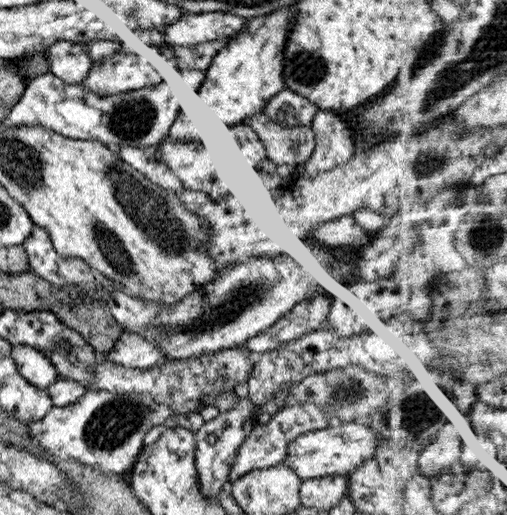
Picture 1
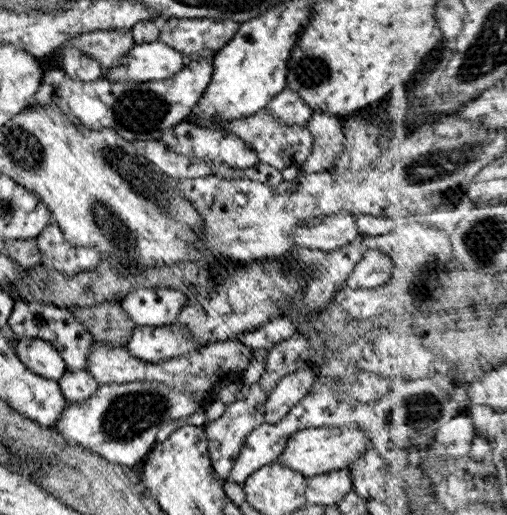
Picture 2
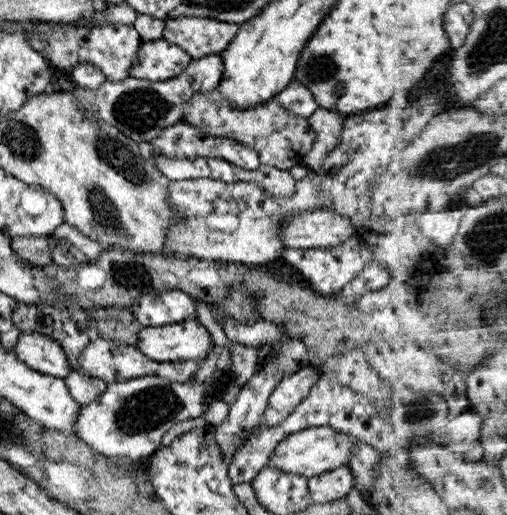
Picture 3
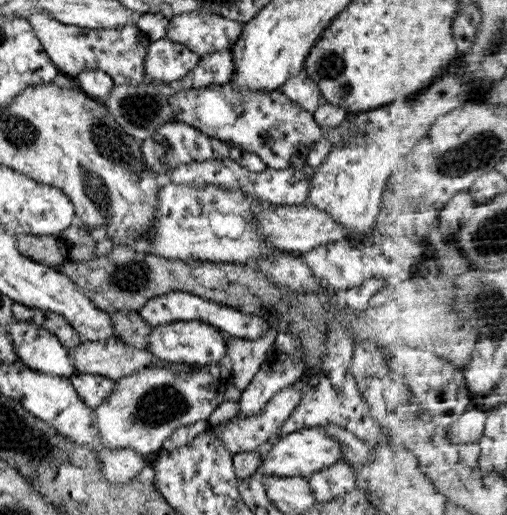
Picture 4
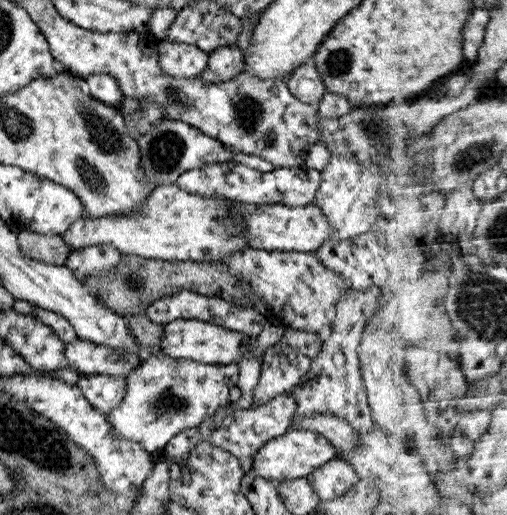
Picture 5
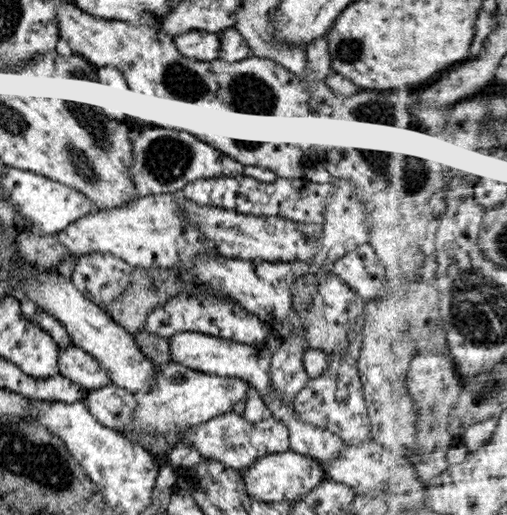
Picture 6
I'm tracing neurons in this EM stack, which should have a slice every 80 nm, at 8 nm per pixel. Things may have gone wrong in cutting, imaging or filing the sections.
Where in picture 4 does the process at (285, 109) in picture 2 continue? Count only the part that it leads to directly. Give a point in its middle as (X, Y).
(301, 89)

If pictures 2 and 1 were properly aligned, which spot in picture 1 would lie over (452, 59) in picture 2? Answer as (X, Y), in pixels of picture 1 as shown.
(460, 52)

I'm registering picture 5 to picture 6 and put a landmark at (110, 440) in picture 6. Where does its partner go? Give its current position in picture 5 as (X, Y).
(112, 429)

